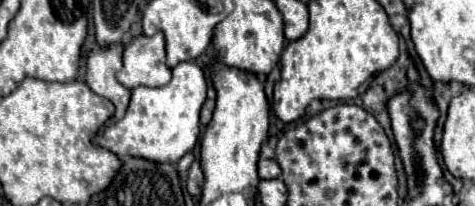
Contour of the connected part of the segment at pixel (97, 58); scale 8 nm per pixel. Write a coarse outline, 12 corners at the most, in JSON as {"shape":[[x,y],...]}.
{"shape":[[122,44],[88,54],[86,84],[108,98],[118,122],[130,90],[116,80]]}

